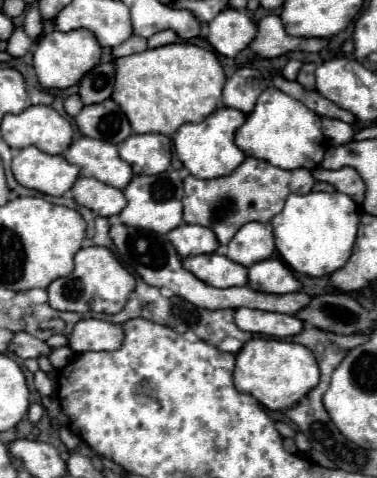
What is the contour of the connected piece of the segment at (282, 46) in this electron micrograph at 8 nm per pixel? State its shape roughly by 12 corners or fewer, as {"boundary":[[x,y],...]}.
{"boundary":[[265,16],[251,50],[277,58],[291,50],[321,52],[327,38],[293,38],[279,16]]}

